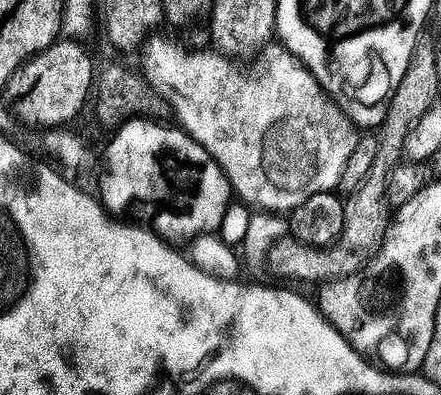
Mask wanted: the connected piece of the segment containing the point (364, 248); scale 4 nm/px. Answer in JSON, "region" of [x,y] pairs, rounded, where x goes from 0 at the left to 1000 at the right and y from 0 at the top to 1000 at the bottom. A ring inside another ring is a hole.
{"region":[[[846,415],[832,441],[825,471],[782,509],[778,582],[762,615],[730,630],[696,623],[660,597],[644,600],[617,628],[603,666],[621,696],[676,714],[737,719],[819,691],[830,678],[868,630],[866,618],[873,603],[878,610],[889,554],[889,527],[878,506],[884,441],[873,430],[857,430]]]}

